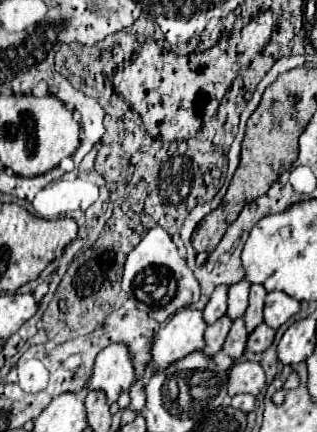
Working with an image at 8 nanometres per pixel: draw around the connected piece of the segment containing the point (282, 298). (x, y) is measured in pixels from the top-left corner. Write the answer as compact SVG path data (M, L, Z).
M268 292L264 304L264 322L272 330L278 330L290 316L298 314L298 310L300 302L294 300L292 296L286 296L284 292Z

